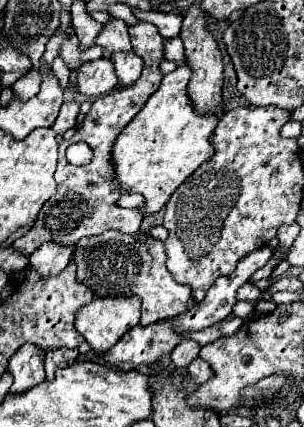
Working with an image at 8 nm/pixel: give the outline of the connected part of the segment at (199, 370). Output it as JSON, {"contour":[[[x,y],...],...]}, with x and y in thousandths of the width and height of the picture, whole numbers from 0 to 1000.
{"contour":[[[645,838],[612,867],[618,867],[625,885],[632,885],[645,899],[671,899],[671,895],[684,895],[684,890],[704,881],[704,867],[697,867],[691,852],[678,852],[664,838]]]}

